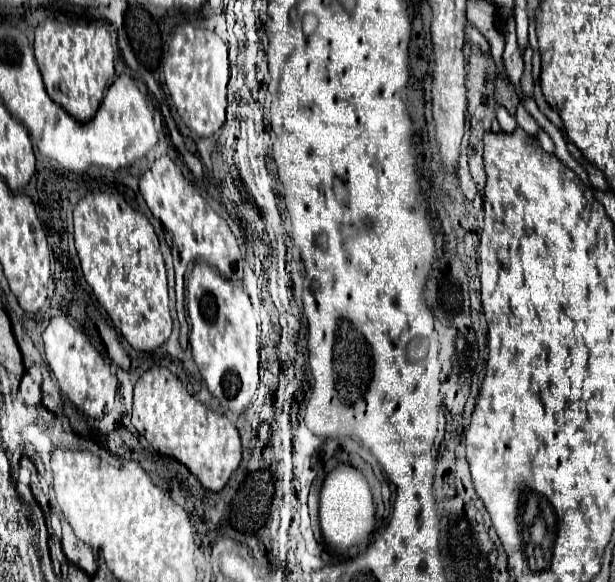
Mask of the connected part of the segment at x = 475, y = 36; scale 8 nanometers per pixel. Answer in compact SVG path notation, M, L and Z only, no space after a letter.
M466 22L466 42L468 42L470 46L478 46L486 56L490 54L490 44L488 44L488 40L486 40L484 34L482 34L476 26L472 26L470 22Z

